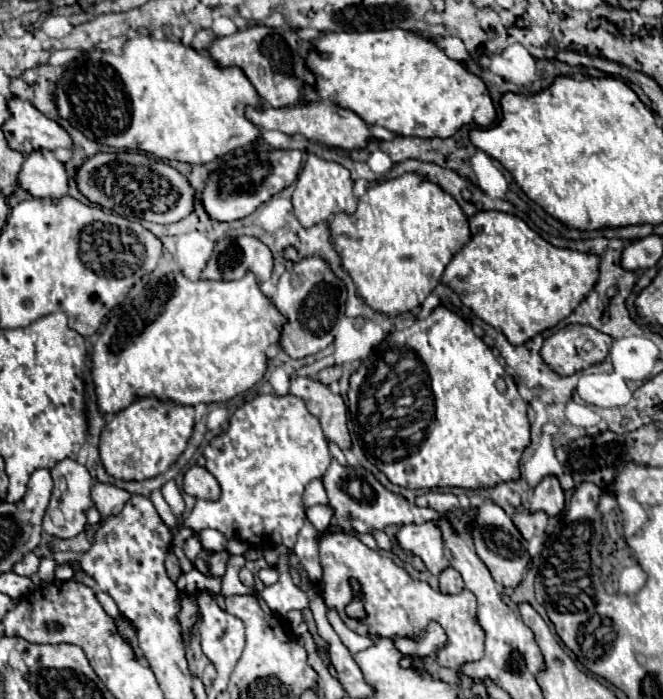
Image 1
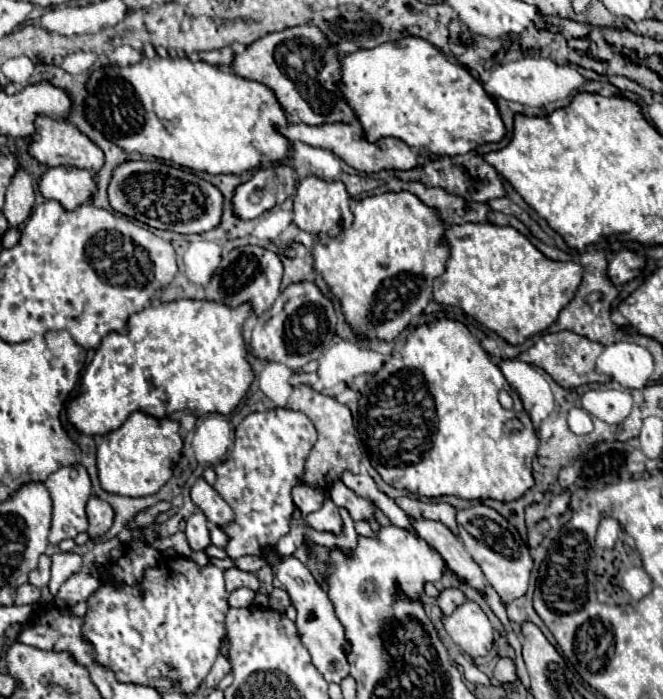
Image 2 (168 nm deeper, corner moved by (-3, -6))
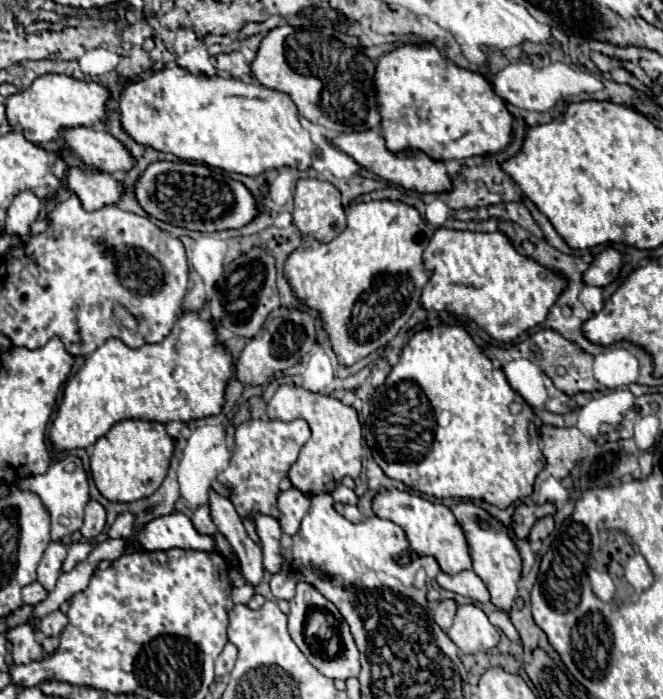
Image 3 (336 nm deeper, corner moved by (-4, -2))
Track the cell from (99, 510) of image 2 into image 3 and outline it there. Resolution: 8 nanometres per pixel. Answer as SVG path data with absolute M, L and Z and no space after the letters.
M90 500L88 504L86 504L86 516L84 516L84 526L80 528L80 532L82 532L82 536L84 538L88 538L88 540L92 540L92 538L96 538L102 530L104 530L104 526L106 526L106 510L104 510L104 506L100 504L100 502L96 502L96 500Z

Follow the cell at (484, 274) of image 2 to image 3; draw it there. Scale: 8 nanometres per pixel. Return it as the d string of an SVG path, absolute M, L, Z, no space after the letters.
M438 228L424 250L424 266L432 270L432 278L422 290L422 306L428 310L450 310L458 316L472 318L480 328L484 328L494 340L512 342L524 330L542 324L558 300L558 296L568 286L568 280L558 272L550 272L536 260L522 256L510 244L502 232L468 232L468 230L448 230Z

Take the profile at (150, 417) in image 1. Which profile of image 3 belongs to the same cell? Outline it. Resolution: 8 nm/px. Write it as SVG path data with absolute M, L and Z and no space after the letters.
M122 420L108 430L96 444L90 456L90 470L100 494L112 502L134 502L152 496L166 478L174 440L168 436L162 422Z

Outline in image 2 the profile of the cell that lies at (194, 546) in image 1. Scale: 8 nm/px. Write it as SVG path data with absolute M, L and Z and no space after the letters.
M195 512L187 520L185 534L187 534L187 542L189 542L189 546L193 550L205 550L211 544L211 540L209 540L209 528L207 526L209 526L209 522L207 522L207 518L205 518L203 512Z

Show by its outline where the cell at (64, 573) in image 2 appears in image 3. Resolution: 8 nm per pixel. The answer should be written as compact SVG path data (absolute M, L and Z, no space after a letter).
M76 542L76 544L70 544L68 556L66 556L64 564L62 564L62 572L70 572L78 562L86 560L86 556L90 554L90 550L92 550L92 546L90 546L88 542Z

